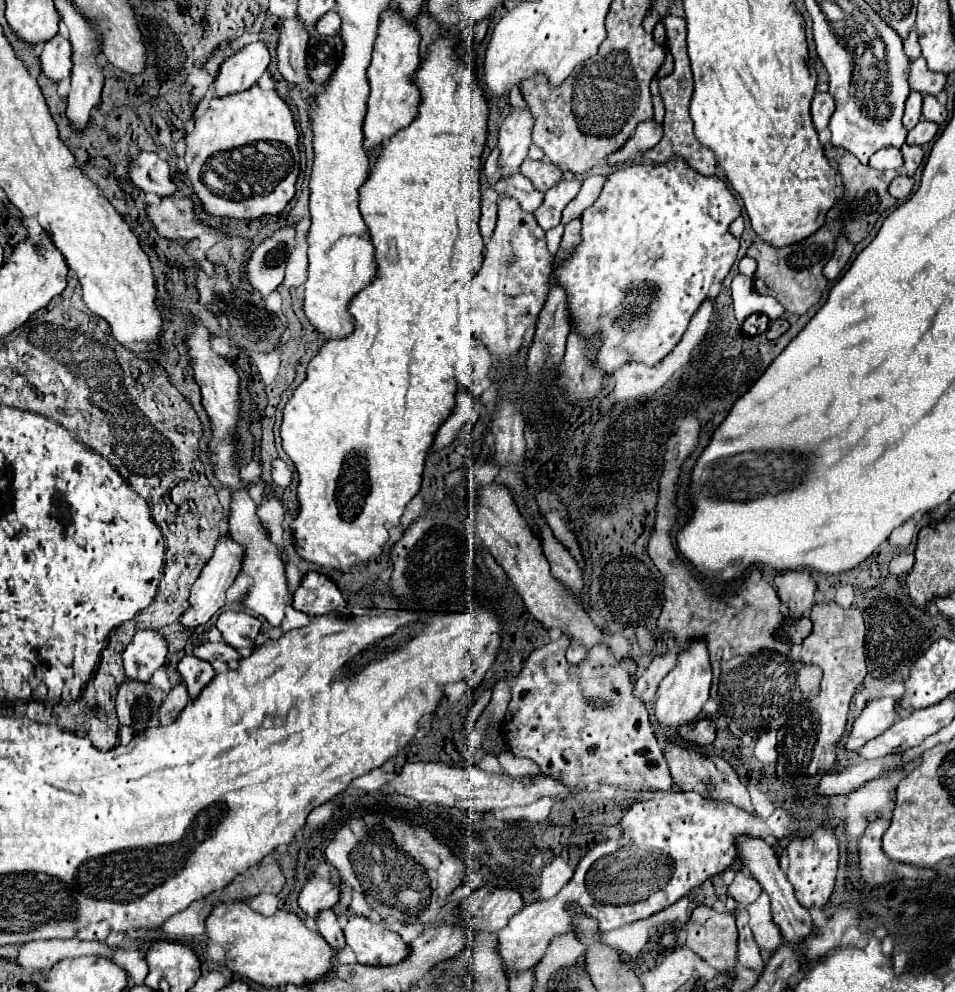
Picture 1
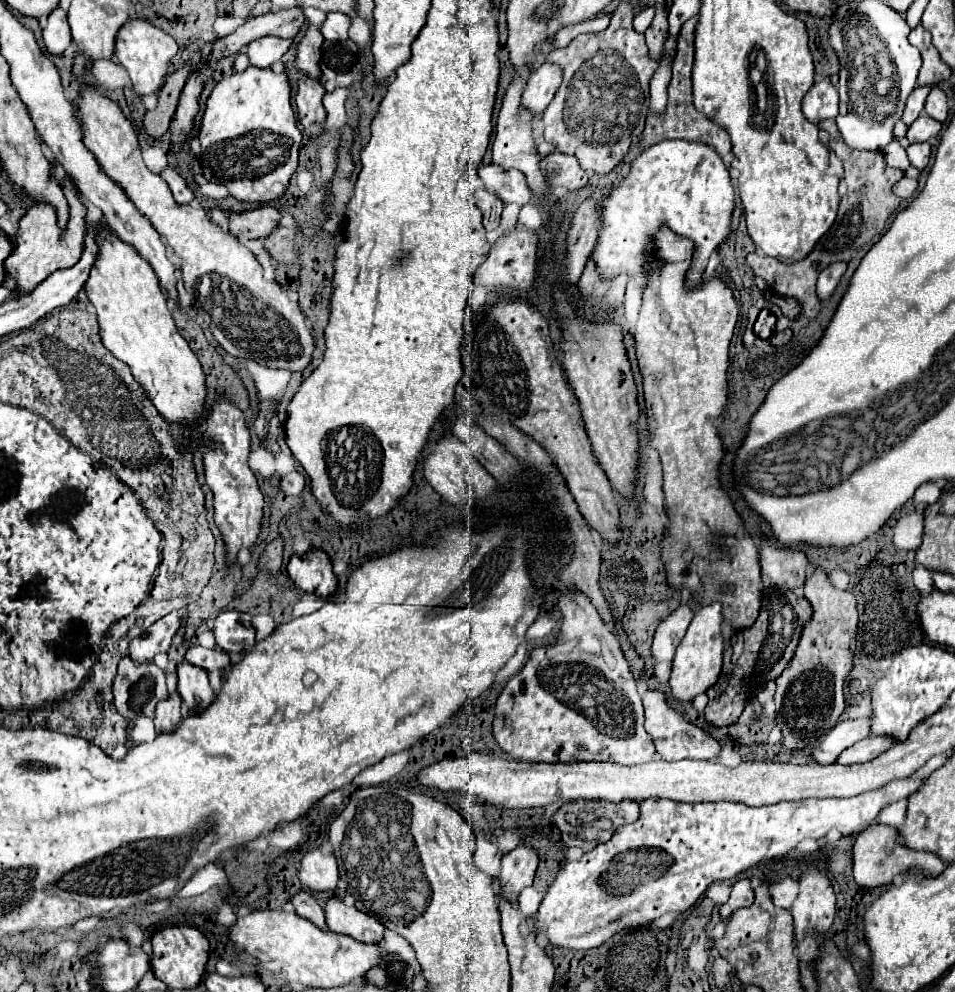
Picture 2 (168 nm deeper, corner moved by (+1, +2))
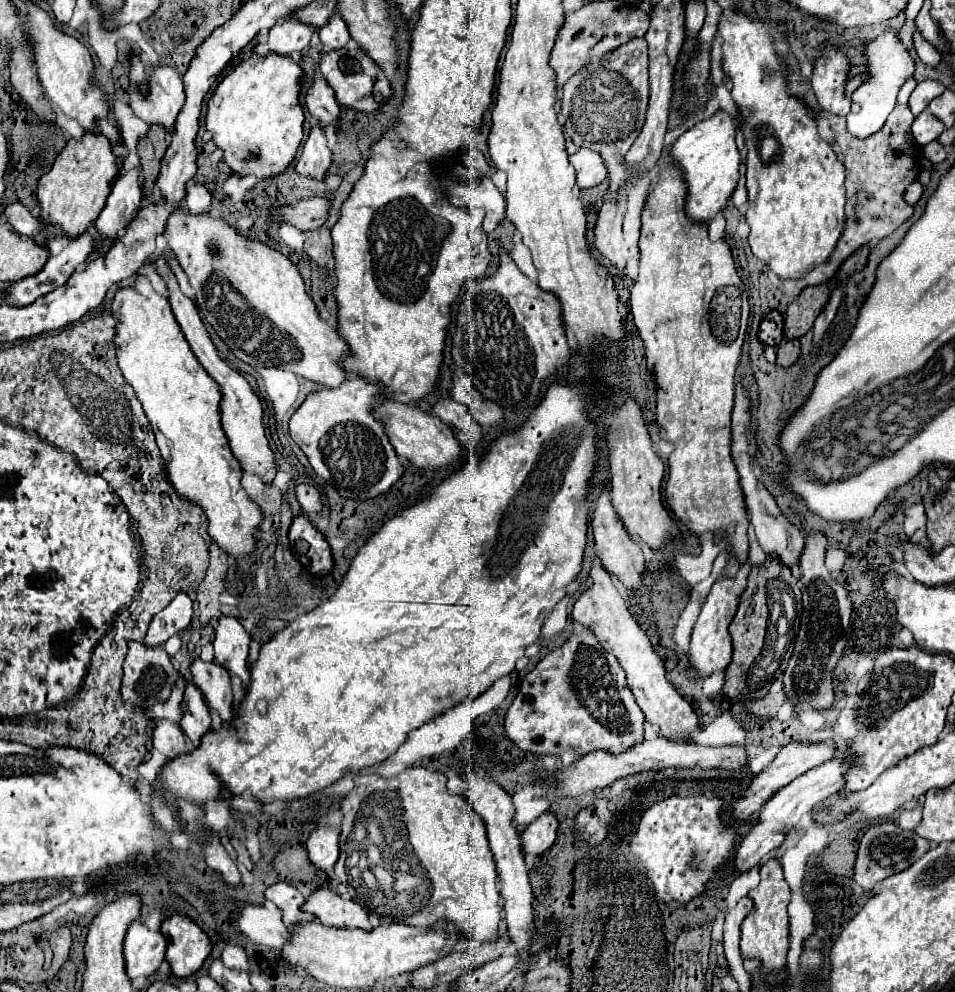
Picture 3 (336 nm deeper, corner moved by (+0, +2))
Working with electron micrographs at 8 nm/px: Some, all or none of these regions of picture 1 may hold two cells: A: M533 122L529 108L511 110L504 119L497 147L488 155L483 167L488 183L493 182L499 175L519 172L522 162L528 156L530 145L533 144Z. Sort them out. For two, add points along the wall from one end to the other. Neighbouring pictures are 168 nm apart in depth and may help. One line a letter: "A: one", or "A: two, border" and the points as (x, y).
A: two, border (497, 147), (499, 150), (500, 174)

